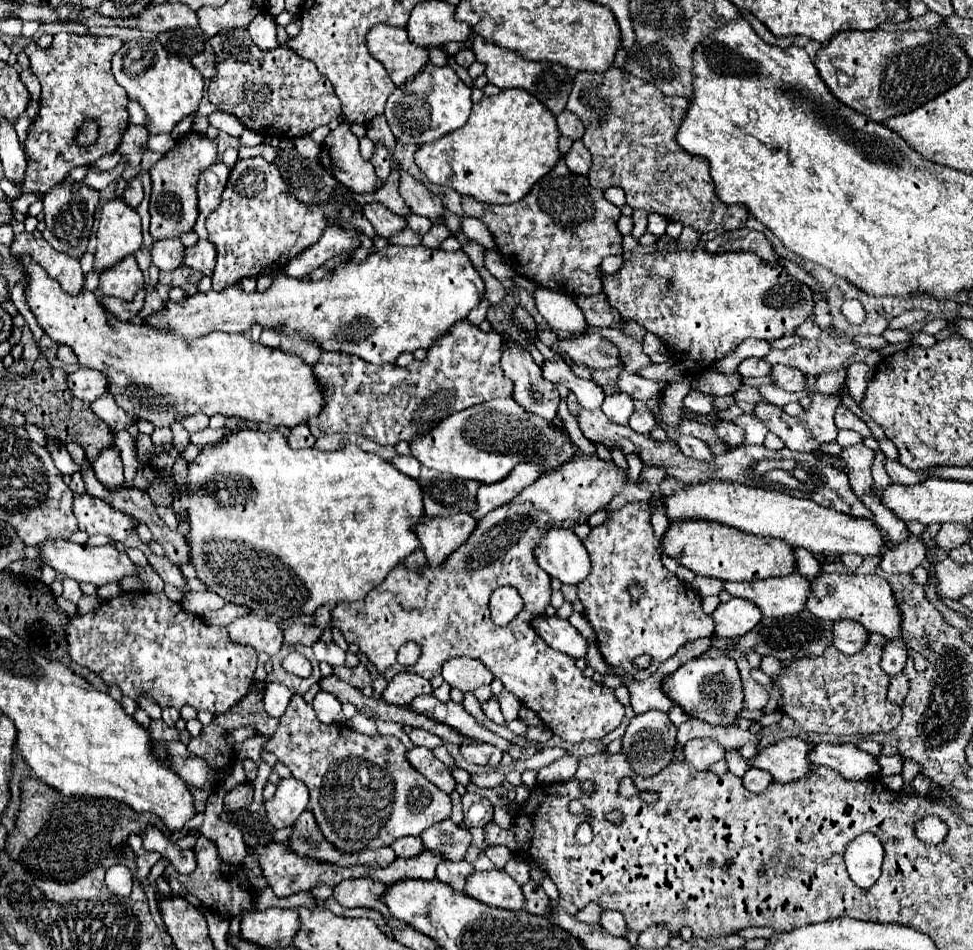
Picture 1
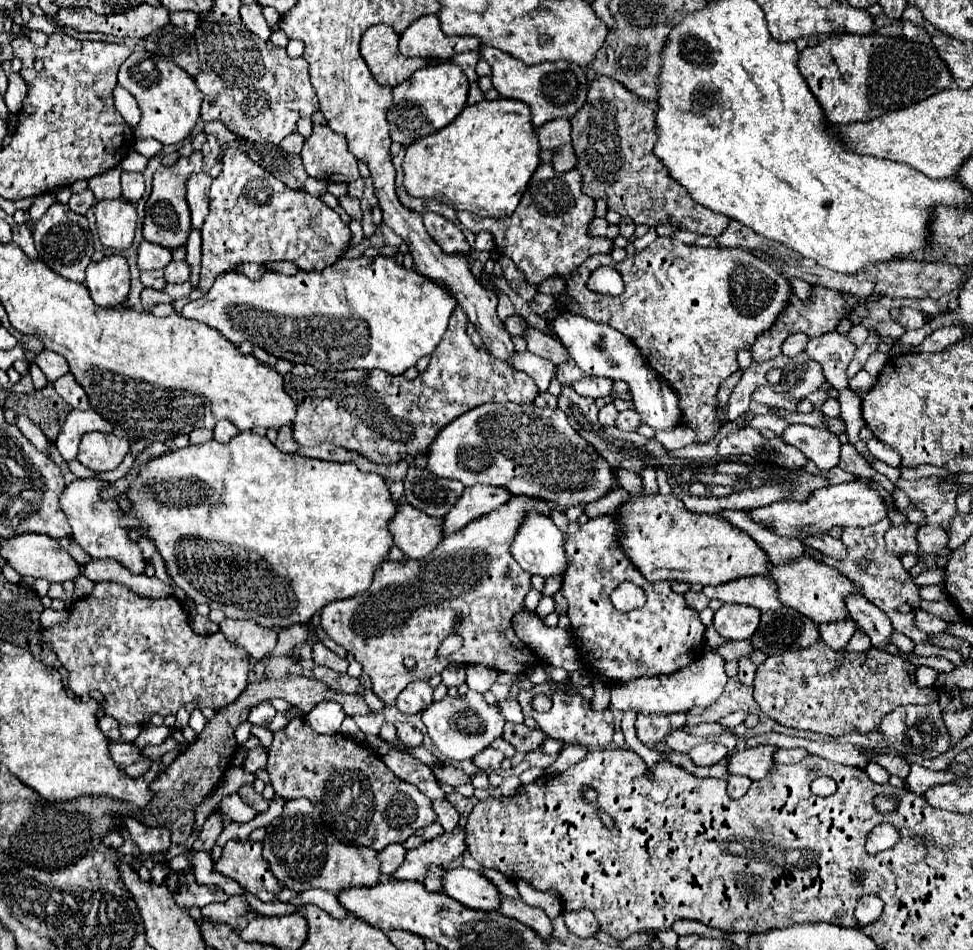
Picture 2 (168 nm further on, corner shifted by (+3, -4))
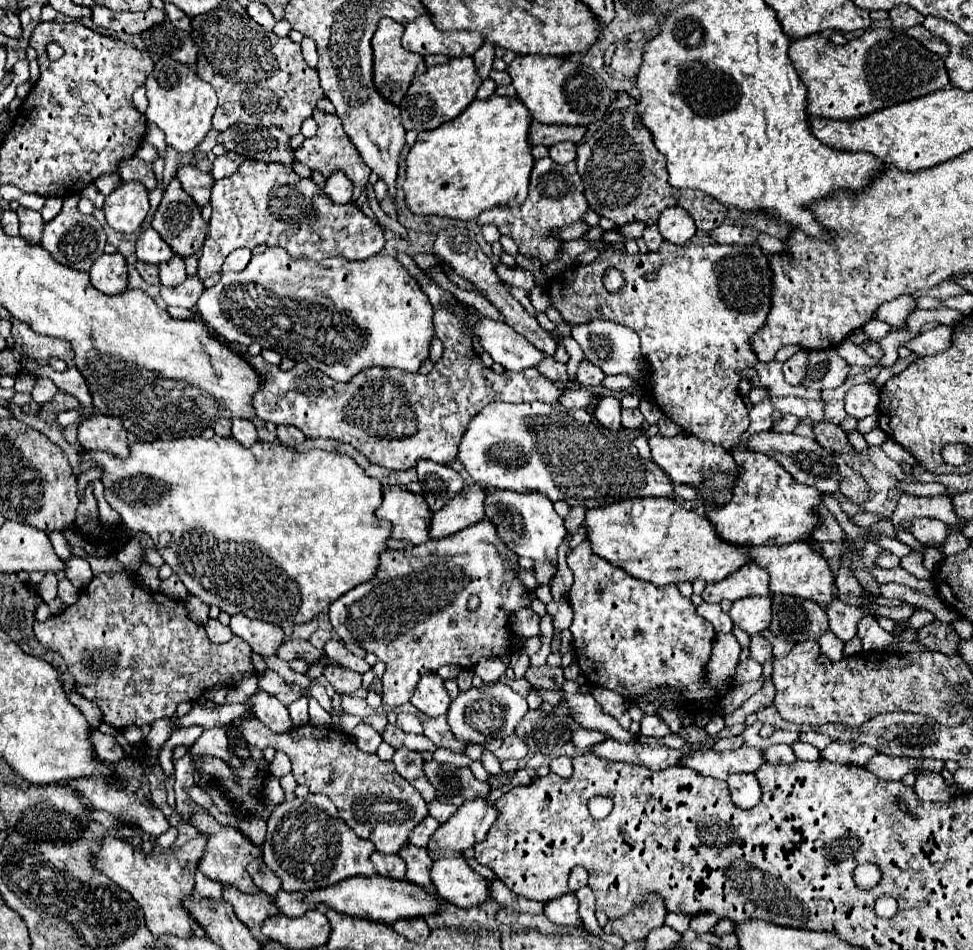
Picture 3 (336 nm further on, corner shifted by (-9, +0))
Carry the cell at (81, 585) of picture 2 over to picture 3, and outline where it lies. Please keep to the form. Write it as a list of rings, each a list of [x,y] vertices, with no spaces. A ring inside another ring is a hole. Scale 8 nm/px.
[[[71,557],[71,559],[65,559],[65,577],[77,587],[77,589],[83,589],[87,587],[87,583],[91,583],[91,567],[85,559],[81,557]]]

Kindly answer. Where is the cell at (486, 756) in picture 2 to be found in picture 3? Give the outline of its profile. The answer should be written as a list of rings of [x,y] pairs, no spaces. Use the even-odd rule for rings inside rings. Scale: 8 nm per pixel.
[[[511,735],[511,737],[503,739],[503,745],[495,751],[495,757],[499,761],[505,761],[505,759],[521,761],[525,755],[527,755],[527,745],[517,735]]]

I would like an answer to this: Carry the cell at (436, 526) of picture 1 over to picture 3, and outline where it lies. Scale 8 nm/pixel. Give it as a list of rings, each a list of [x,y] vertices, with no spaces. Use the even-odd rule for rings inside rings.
[[[405,487],[383,489],[383,503],[375,511],[375,517],[387,519],[393,525],[393,539],[411,541],[413,545],[421,545],[429,539],[431,511],[427,509],[427,501]]]

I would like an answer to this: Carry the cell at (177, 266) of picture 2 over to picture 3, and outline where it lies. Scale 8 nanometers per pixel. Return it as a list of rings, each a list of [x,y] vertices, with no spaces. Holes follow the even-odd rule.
[[[173,255],[169,261],[159,265],[159,283],[165,287],[177,287],[185,281],[185,261],[179,255]]]

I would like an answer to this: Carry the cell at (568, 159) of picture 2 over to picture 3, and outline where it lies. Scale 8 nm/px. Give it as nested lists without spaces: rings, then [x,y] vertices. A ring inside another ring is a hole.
[[[567,141],[567,143],[557,143],[557,145],[551,145],[549,147],[549,157],[553,161],[557,161],[559,165],[565,165],[569,161],[575,161],[577,153],[575,153],[575,143]]]

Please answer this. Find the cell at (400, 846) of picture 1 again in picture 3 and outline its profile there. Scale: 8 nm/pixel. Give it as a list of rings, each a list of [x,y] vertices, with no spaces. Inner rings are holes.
[[[375,851],[371,855],[371,863],[377,869],[377,875],[391,877],[391,879],[403,879],[405,877],[405,861],[399,855],[383,855]]]

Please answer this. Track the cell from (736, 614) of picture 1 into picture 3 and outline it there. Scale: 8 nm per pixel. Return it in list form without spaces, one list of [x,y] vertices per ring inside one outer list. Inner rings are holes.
[[[745,597],[733,603],[729,617],[745,633],[755,635],[771,625],[771,597]]]

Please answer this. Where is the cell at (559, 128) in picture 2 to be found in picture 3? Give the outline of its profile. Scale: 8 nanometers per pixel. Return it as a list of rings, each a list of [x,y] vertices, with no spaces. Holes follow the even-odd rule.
[[[531,121],[529,127],[529,143],[531,145],[545,145],[551,147],[559,141],[573,141],[579,143],[585,135],[583,127],[569,127],[569,125],[543,125],[537,121]]]

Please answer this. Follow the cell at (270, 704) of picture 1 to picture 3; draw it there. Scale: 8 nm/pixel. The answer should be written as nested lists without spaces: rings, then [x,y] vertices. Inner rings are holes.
[[[255,691],[247,703],[255,711],[257,719],[265,727],[269,727],[273,733],[287,733],[293,729],[293,721],[289,717],[289,711],[277,697],[273,697],[265,691]]]

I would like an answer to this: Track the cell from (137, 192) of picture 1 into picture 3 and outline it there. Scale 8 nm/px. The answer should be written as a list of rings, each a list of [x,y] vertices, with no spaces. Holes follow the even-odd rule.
[[[129,157],[127,161],[123,161],[123,165],[119,165],[117,173],[123,181],[139,181],[149,191],[157,185],[157,179],[153,175],[153,165],[141,161],[139,157]]]

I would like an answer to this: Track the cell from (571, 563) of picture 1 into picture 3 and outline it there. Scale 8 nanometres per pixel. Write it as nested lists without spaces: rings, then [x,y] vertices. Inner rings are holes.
[[[487,487],[485,503],[485,519],[489,519],[503,545],[521,557],[529,557],[533,561],[553,561],[557,563],[557,547],[565,539],[563,519],[555,513],[553,503],[541,493],[515,493],[503,489]]]

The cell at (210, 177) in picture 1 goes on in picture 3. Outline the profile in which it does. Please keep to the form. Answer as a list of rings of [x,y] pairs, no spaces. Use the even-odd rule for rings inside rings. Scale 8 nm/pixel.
[[[183,165],[177,169],[177,179],[181,183],[181,187],[193,197],[193,201],[197,205],[205,205],[209,203],[211,197],[211,187],[213,187],[213,177],[209,173],[201,173],[197,167],[193,165]]]

